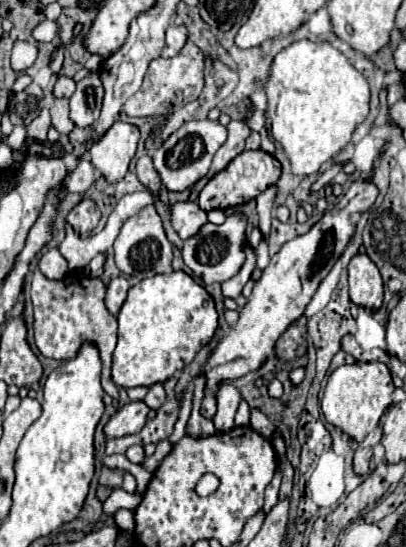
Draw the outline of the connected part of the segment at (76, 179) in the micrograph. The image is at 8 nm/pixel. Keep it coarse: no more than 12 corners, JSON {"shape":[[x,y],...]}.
{"shape":[[87,157],[67,175],[65,189],[83,195],[95,181]]}

